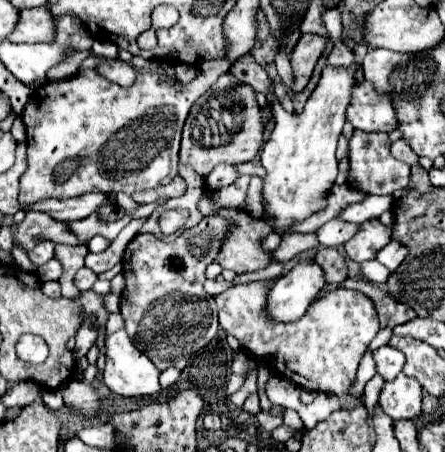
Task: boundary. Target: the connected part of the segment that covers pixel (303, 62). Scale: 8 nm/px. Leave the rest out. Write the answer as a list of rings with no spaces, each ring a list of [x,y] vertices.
[[[303,34],[301,40],[297,42],[291,54],[291,66],[295,72],[295,86],[293,86],[295,92],[301,92],[307,86],[317,60],[327,48],[327,42],[329,40],[325,36],[317,36],[317,34]]]

